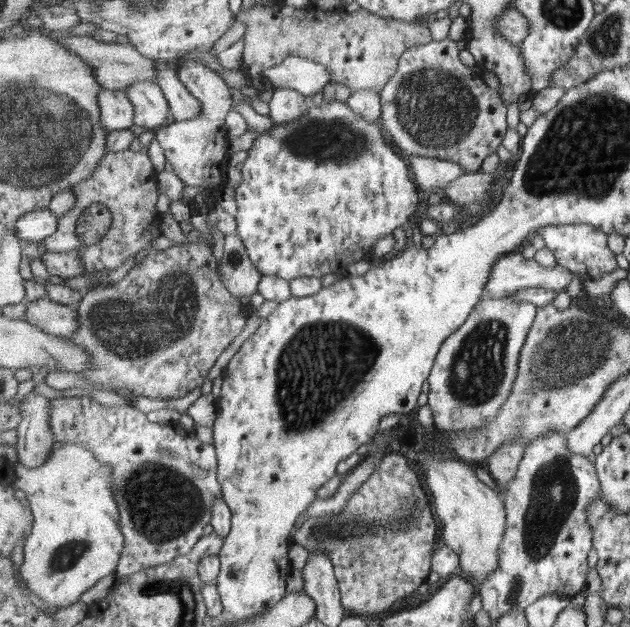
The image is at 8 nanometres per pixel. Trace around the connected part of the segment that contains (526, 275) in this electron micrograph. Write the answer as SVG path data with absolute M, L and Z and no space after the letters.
M517 250L508 252L508 254L504 255L492 268L494 271L492 271L487 288L485 288L484 300L493 299L501 301L503 299L510 299L519 289L527 288L548 288L559 295L559 293L566 291L567 287L573 283L573 279L576 278L576 275L579 274L559 264L552 268L543 267L535 259L525 259L521 251Z

